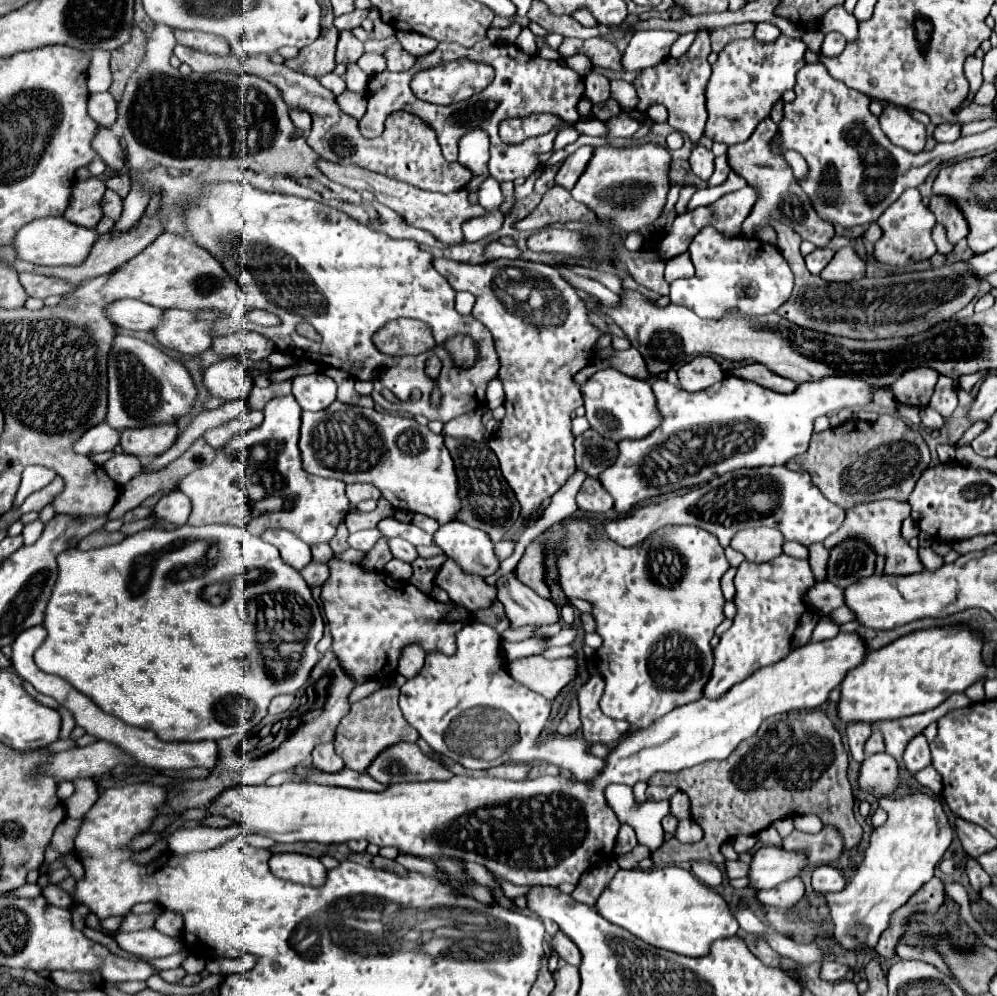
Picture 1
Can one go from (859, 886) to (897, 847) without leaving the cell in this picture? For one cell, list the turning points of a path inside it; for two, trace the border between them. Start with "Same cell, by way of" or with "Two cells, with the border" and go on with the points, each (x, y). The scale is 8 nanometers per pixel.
Same cell, by way of (874, 875), (893, 868)

